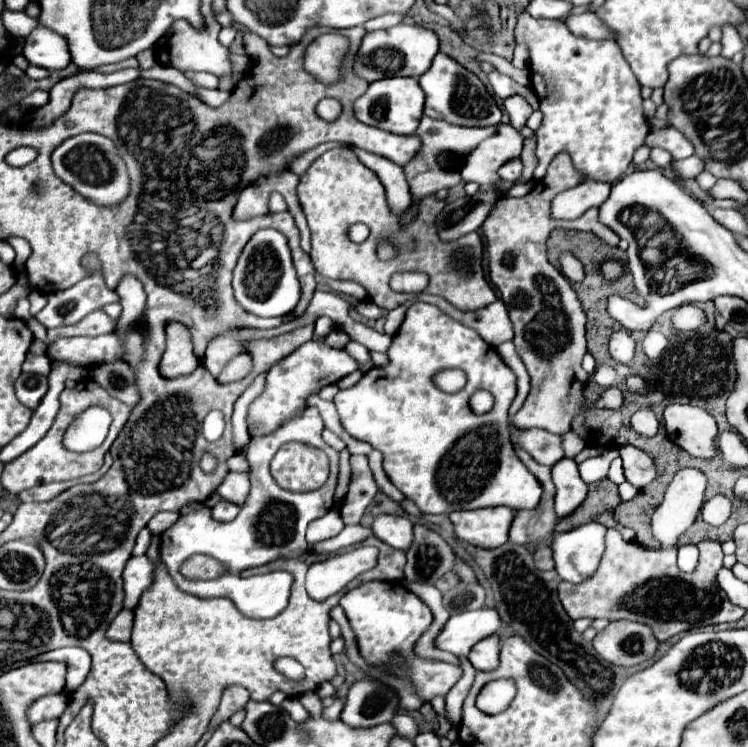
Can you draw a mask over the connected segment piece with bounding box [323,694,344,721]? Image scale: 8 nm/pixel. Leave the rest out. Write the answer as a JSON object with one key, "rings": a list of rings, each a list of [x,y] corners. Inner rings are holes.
{"rings":[[[334,695],[334,703],[326,707],[323,711],[323,717],[330,721],[335,721],[340,718],[340,714],[344,707],[344,702],[338,697],[338,695]]]}

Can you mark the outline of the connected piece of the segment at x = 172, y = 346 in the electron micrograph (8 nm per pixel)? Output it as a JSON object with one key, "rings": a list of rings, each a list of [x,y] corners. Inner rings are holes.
{"rings":[[[168,322],[166,324],[166,352],[160,362],[160,374],[166,378],[186,376],[189,371],[195,370],[197,365],[191,365],[192,338],[188,326],[182,322]]]}

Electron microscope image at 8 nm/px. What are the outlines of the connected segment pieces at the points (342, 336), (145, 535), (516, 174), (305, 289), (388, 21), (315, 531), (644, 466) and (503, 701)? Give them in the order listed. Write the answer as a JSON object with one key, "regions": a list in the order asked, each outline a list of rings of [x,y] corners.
{"regions":[[[[341,329],[336,330],[333,334],[329,334],[325,339],[329,346],[338,349],[344,348],[350,341],[349,335]]],[[[144,528],[140,534],[138,534],[138,538],[136,538],[136,546],[134,546],[134,556],[142,556],[146,550],[148,550],[148,544],[150,544],[150,538],[152,538],[152,534],[150,534],[150,530],[148,528]]],[[[512,158],[510,164],[508,164],[508,168],[506,166],[500,166],[498,170],[500,170],[498,176],[504,182],[516,182],[520,178],[520,172],[522,172],[522,160],[520,158]]],[[[300,272],[302,298],[300,298],[298,306],[294,308],[294,312],[290,312],[290,316],[286,316],[286,322],[298,318],[298,316],[308,308],[308,304],[310,304],[310,300],[312,300],[312,294],[314,294],[314,290],[316,290],[316,278],[314,278],[314,276],[316,276],[316,272]]],[[[384,14],[384,16],[378,16],[378,18],[372,18],[370,22],[364,24],[366,30],[386,30],[386,28],[392,28],[396,24],[402,22],[402,14]]],[[[332,508],[328,514],[324,514],[322,518],[314,520],[310,526],[308,526],[308,532],[306,532],[306,540],[308,544],[316,544],[316,542],[322,542],[322,540],[328,540],[328,538],[334,538],[336,534],[340,534],[344,528],[344,522],[340,518],[340,512],[336,508]]],[[[622,446],[620,458],[624,462],[624,476],[634,488],[642,488],[656,478],[656,468],[648,454],[634,446]]],[[[494,680],[482,688],[482,692],[478,694],[476,706],[482,712],[498,714],[498,712],[506,710],[506,706],[512,702],[514,694],[516,694],[516,686],[512,680]]]]}

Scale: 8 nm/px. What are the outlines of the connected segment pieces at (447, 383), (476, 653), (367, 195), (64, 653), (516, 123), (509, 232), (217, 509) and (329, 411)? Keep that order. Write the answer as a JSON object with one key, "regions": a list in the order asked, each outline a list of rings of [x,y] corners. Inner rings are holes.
{"regions":[[[[456,368],[440,370],[438,374],[434,374],[434,384],[442,392],[458,392],[464,386],[464,374],[458,372]]],[[[498,634],[494,638],[486,638],[474,646],[474,650],[468,654],[472,666],[478,672],[492,672],[498,668],[498,656],[500,656],[500,638]]],[[[328,150],[322,154],[300,178],[298,196],[302,210],[316,212],[318,216],[318,220],[308,222],[312,232],[312,252],[304,254],[304,264],[314,262],[316,272],[324,278],[352,280],[360,284],[377,306],[393,310],[406,300],[413,299],[414,294],[398,293],[389,286],[390,276],[404,270],[426,272],[430,276],[426,292],[446,298],[458,310],[478,310],[496,300],[482,268],[484,244],[480,234],[470,232],[466,238],[442,242],[436,234],[436,216],[442,210],[444,200],[438,200],[434,194],[418,200],[416,218],[403,225],[402,216],[390,210],[386,190],[378,176],[366,168],[352,150]],[[356,222],[364,222],[370,228],[370,236],[362,244],[354,244],[346,238],[346,228]],[[382,240],[392,242],[399,249],[392,262],[378,260],[376,249]]],[[[58,648],[44,654],[44,660],[64,662],[67,668],[66,690],[74,692],[90,672],[90,654],[84,648]]],[[[522,96],[506,98],[506,100],[504,100],[504,108],[506,108],[506,112],[510,114],[510,124],[512,124],[516,130],[524,128],[524,126],[526,126],[526,120],[528,120],[530,114],[532,114],[530,104],[528,104]]],[[[558,154],[542,180],[536,182],[530,194],[522,198],[504,196],[496,202],[488,220],[484,222],[484,238],[490,256],[490,280],[500,292],[500,300],[510,310],[510,320],[514,324],[514,344],[522,362],[528,368],[532,390],[514,416],[514,426],[518,428],[542,428],[552,434],[562,436],[562,450],[568,458],[580,454],[586,446],[584,438],[570,430],[570,422],[578,410],[594,404],[586,404],[582,398],[584,384],[588,382],[582,370],[582,358],[586,354],[584,324],[586,316],[572,290],[570,282],[560,270],[548,264],[546,240],[554,228],[572,228],[596,234],[608,246],[618,244],[618,236],[598,222],[598,208],[586,210],[576,220],[554,220],[550,216],[550,204],[556,194],[574,188],[582,182],[582,176],[574,170],[568,154]]],[[[220,500],[216,502],[216,506],[212,508],[212,516],[214,520],[220,520],[220,522],[230,522],[236,518],[240,506],[234,504],[234,502],[228,502],[228,500]]],[[[310,396],[310,398],[308,398],[308,404],[316,406],[316,408],[320,410],[322,420],[324,420],[324,426],[326,426],[328,430],[332,430],[334,434],[338,434],[338,422],[340,422],[340,418],[338,418],[338,412],[336,412],[334,404],[332,404],[332,402],[326,402],[326,400],[318,398],[318,396]]]]}

